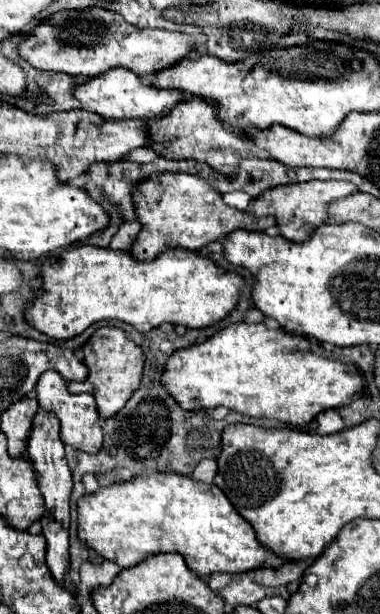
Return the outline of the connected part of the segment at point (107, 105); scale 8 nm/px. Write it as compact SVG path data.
M112 69L104 75L88 79L84 85L78 85L74 89L76 99L82 103L86 111L96 111L104 119L154 119L160 115L166 115L176 101L184 99L182 91L176 89L160 89L150 83L144 83L136 73L128 69Z

